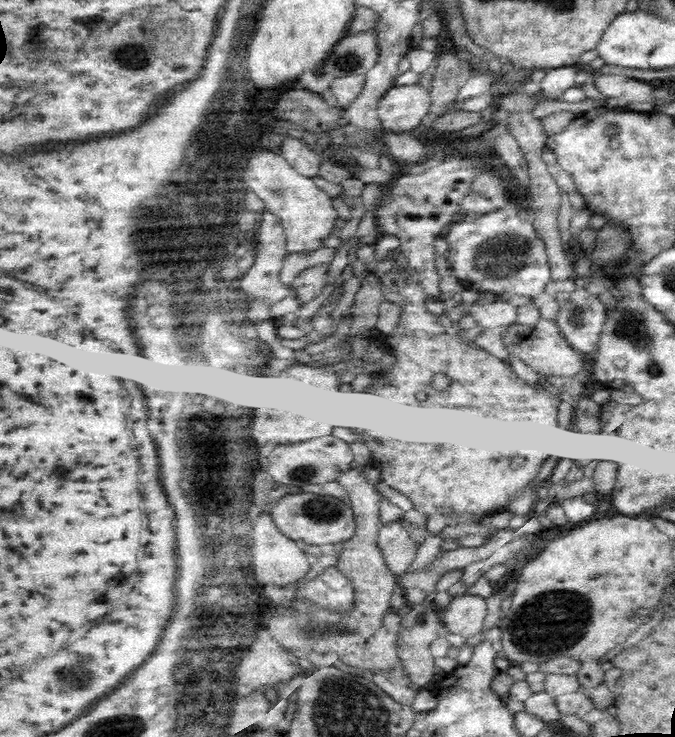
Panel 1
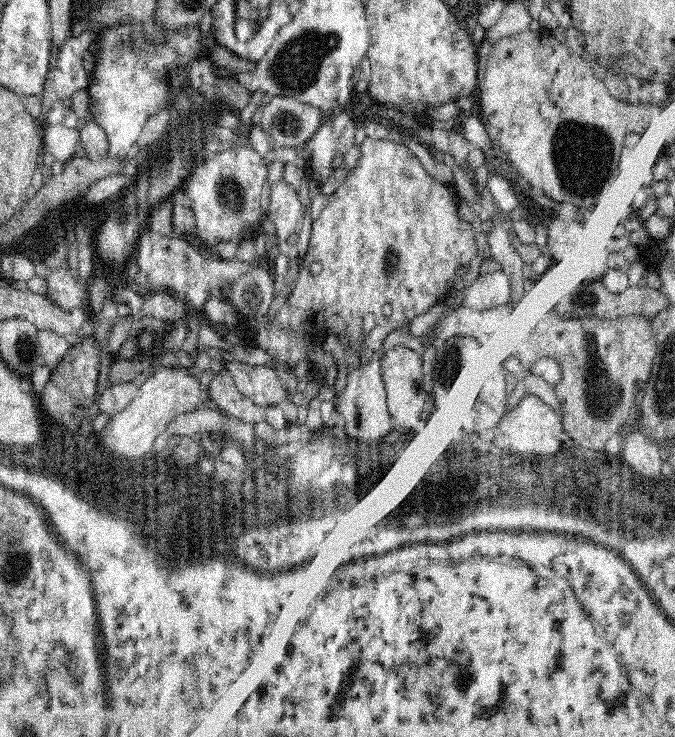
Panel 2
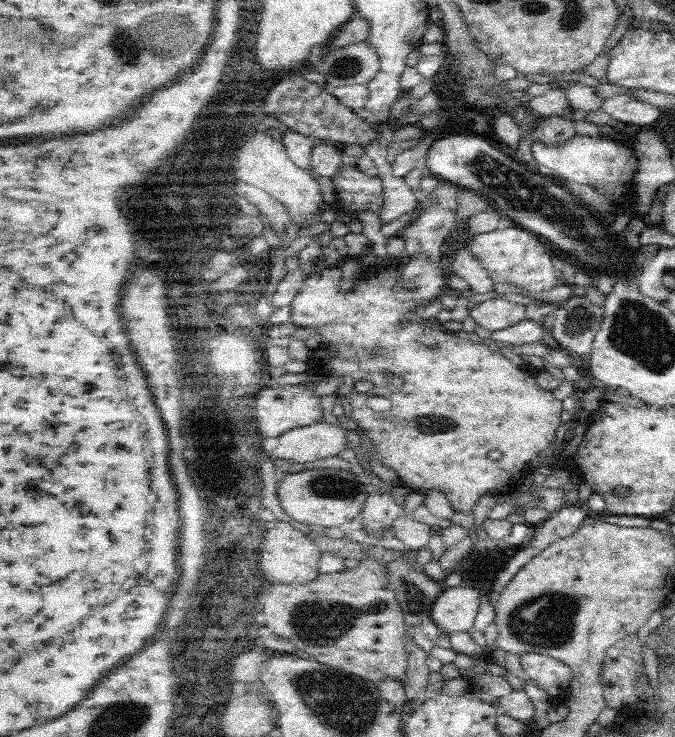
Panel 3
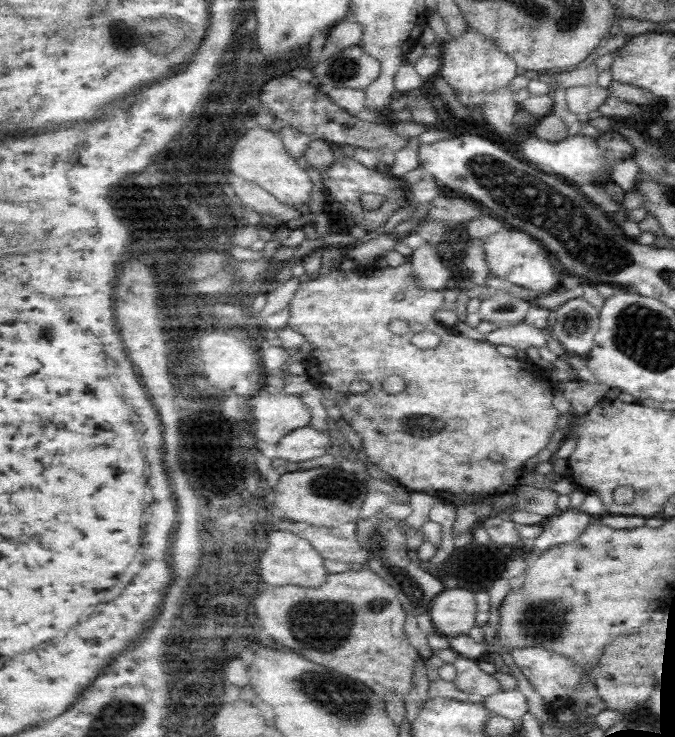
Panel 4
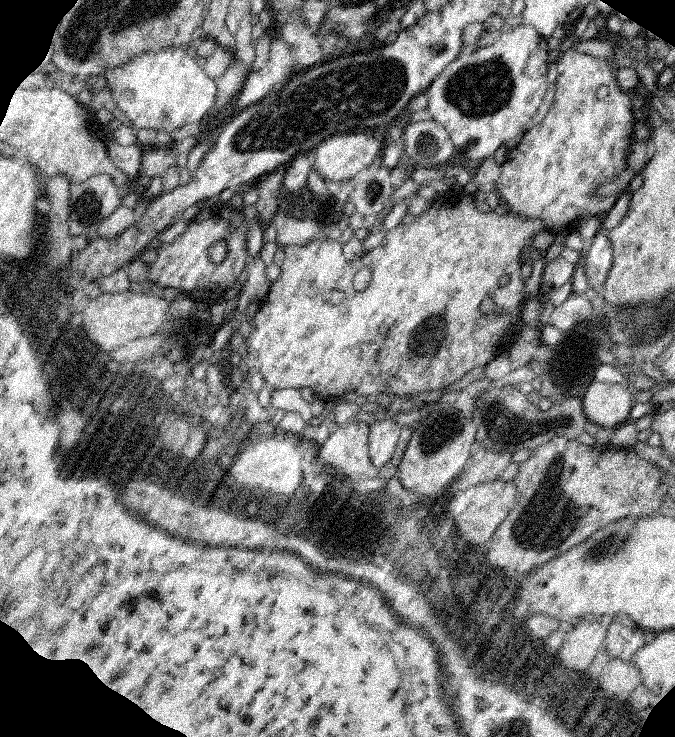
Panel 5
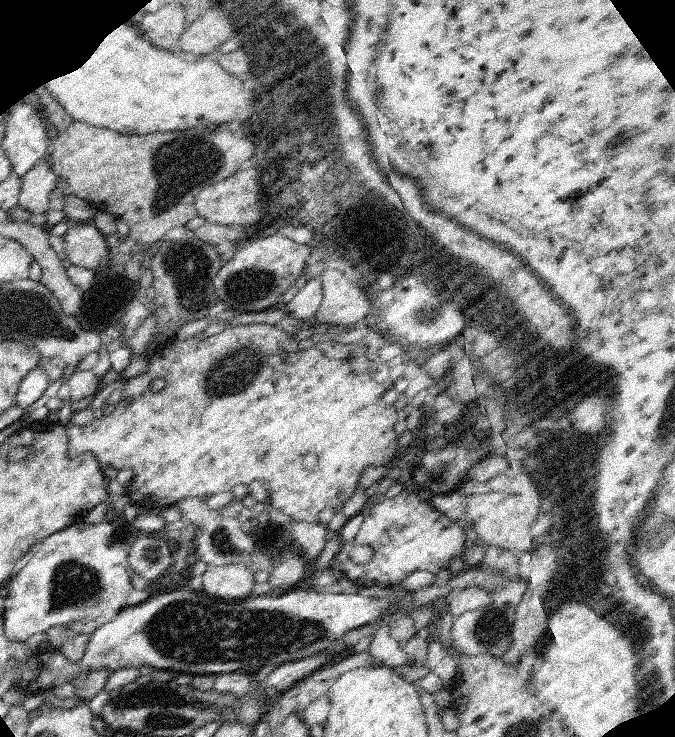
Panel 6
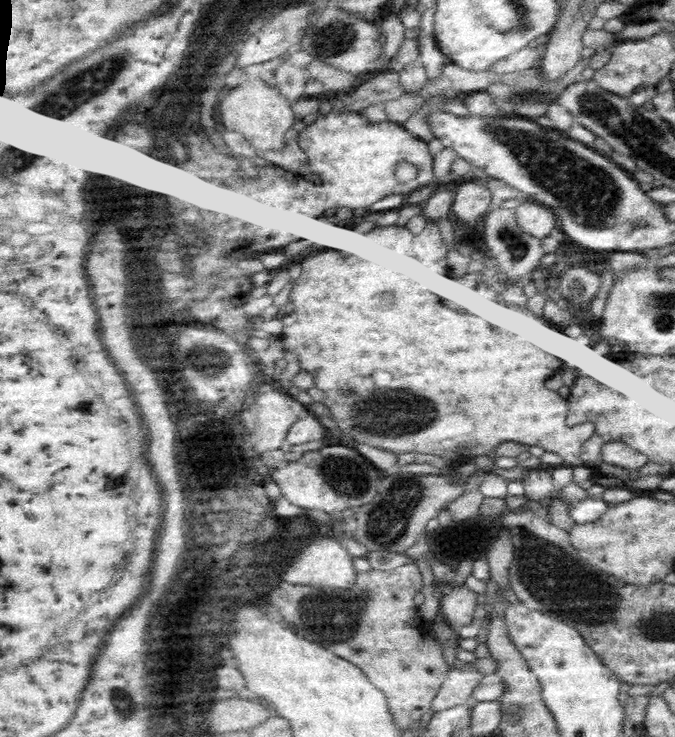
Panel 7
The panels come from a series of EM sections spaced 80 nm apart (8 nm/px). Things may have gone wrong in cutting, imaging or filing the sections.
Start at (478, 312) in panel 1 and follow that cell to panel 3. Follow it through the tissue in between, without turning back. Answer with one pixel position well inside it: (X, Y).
(495, 315)

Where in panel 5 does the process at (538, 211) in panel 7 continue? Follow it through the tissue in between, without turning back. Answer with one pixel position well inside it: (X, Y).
(340, 157)

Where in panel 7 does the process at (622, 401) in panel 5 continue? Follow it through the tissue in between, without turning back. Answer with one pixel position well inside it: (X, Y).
(459, 608)

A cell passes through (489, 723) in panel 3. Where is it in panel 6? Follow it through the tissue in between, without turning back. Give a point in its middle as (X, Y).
(24, 141)

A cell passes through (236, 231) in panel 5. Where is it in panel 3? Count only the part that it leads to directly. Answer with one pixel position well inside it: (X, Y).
(359, 192)

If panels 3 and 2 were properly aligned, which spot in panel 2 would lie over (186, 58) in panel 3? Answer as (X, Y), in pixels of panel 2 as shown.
(19, 514)

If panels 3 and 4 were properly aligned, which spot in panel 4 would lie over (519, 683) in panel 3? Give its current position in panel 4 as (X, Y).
(519, 683)

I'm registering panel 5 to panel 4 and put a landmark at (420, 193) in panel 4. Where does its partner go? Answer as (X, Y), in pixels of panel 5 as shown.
(233, 205)

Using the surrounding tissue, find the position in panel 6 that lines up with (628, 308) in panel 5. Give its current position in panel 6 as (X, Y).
(29, 329)

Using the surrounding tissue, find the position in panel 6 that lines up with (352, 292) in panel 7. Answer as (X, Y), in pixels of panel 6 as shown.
(342, 444)

